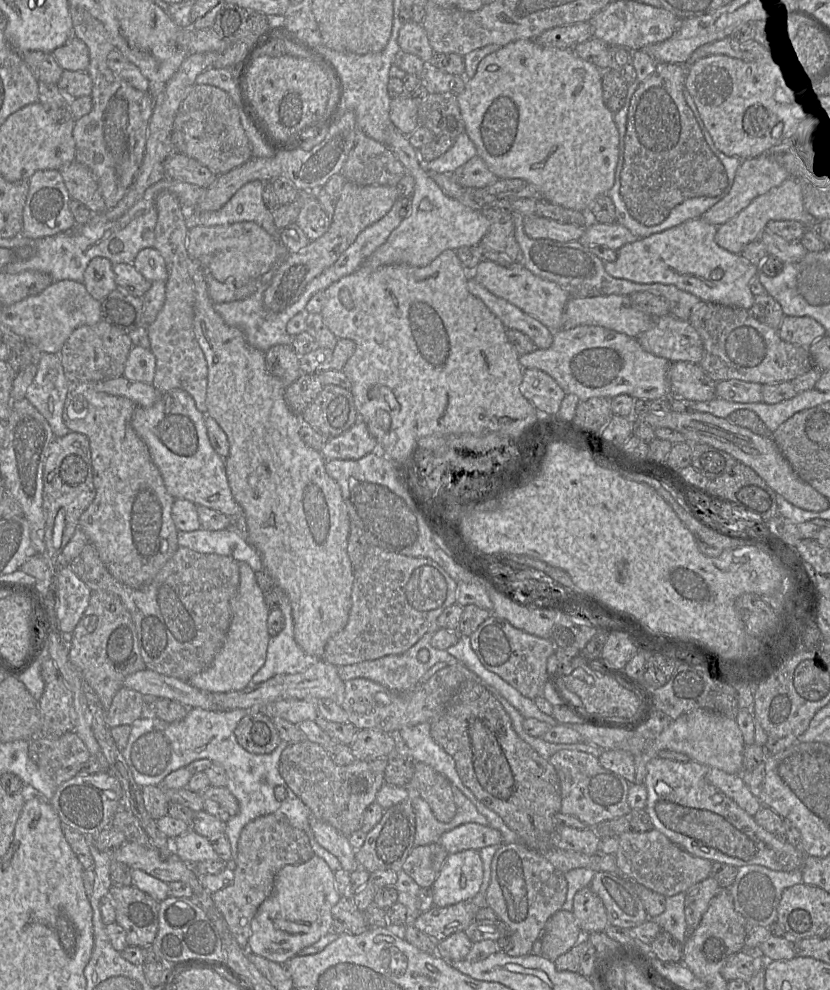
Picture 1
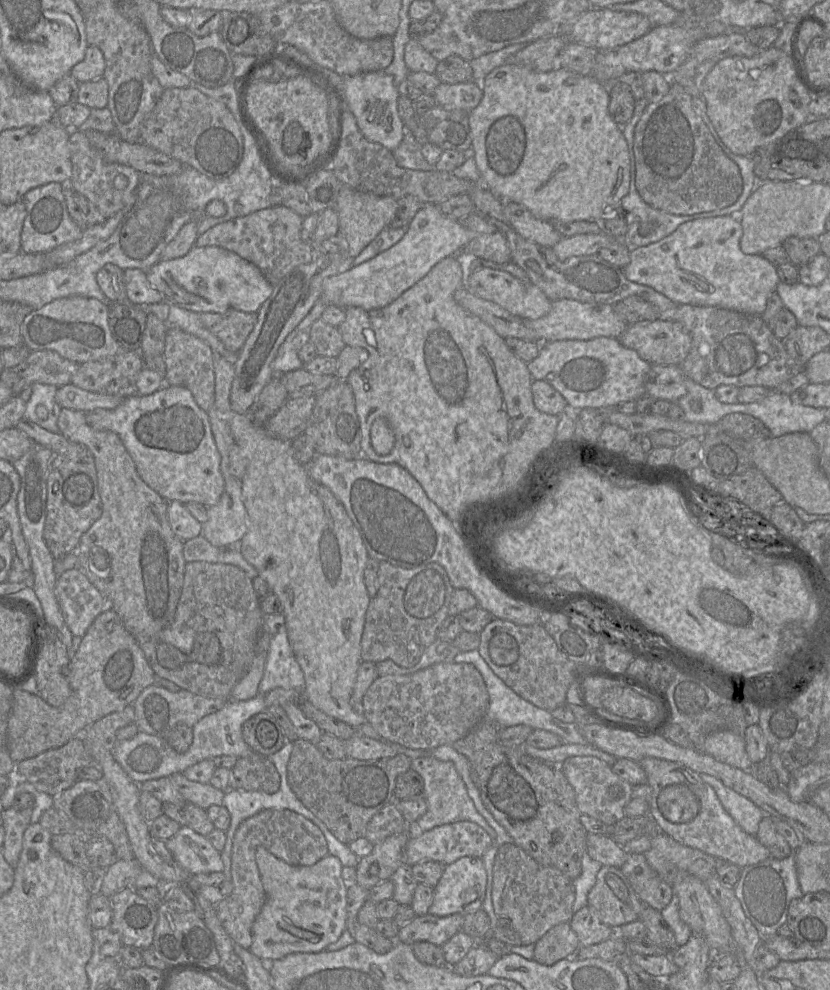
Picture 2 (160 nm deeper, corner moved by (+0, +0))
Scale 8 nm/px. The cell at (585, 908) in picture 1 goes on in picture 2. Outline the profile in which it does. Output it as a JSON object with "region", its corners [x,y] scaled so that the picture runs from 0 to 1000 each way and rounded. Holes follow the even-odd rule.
{"region":[[[710,915],[692,922],[687,935],[695,943],[699,957],[719,954],[739,945],[741,938],[724,931]]]}

